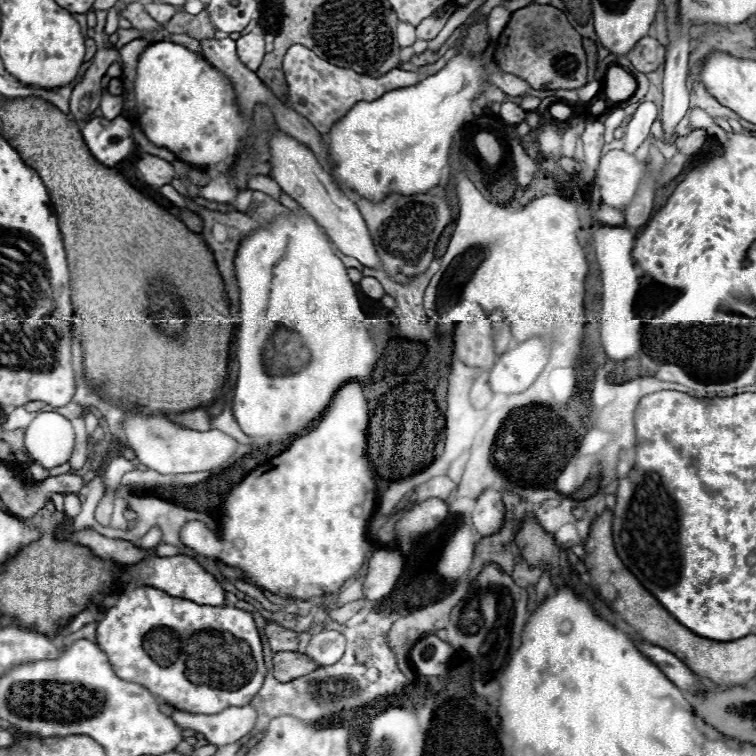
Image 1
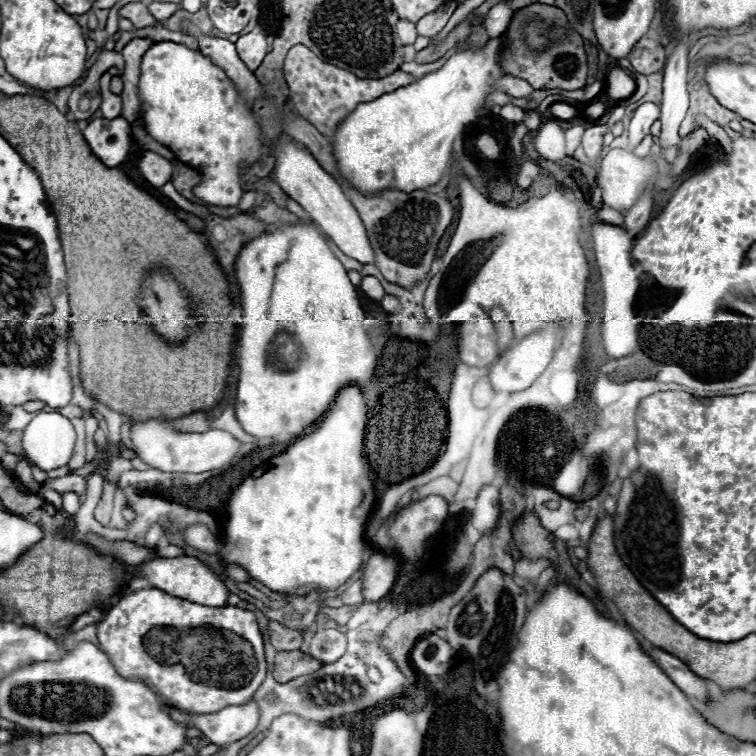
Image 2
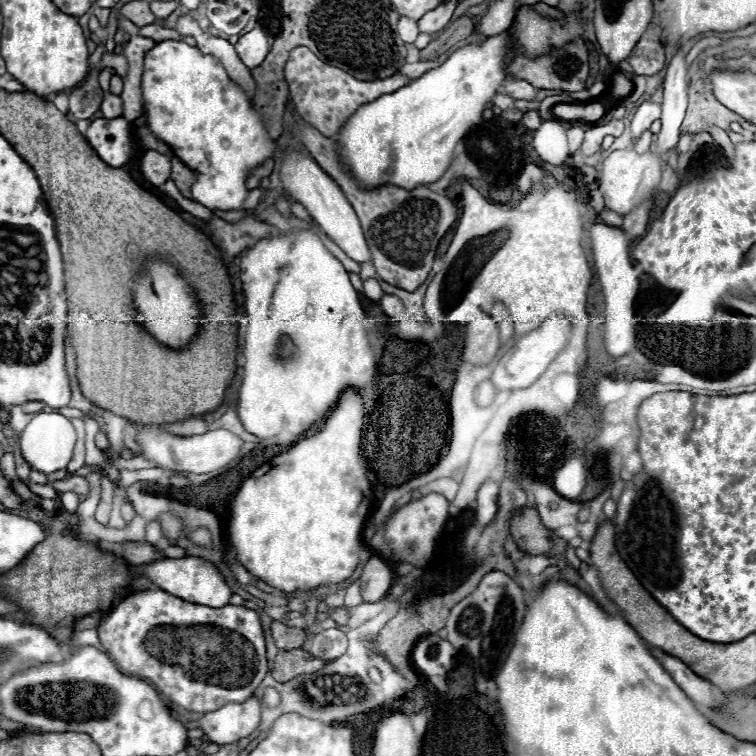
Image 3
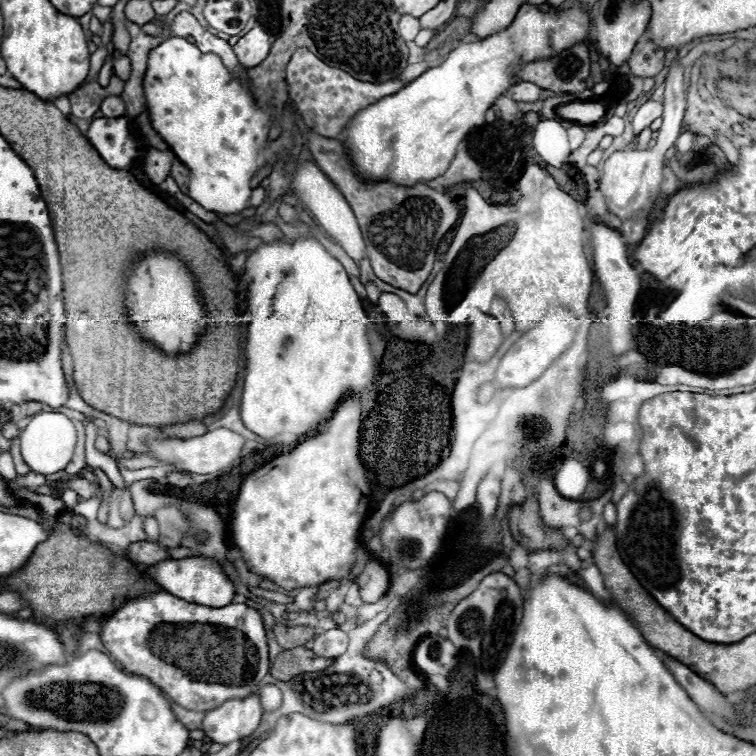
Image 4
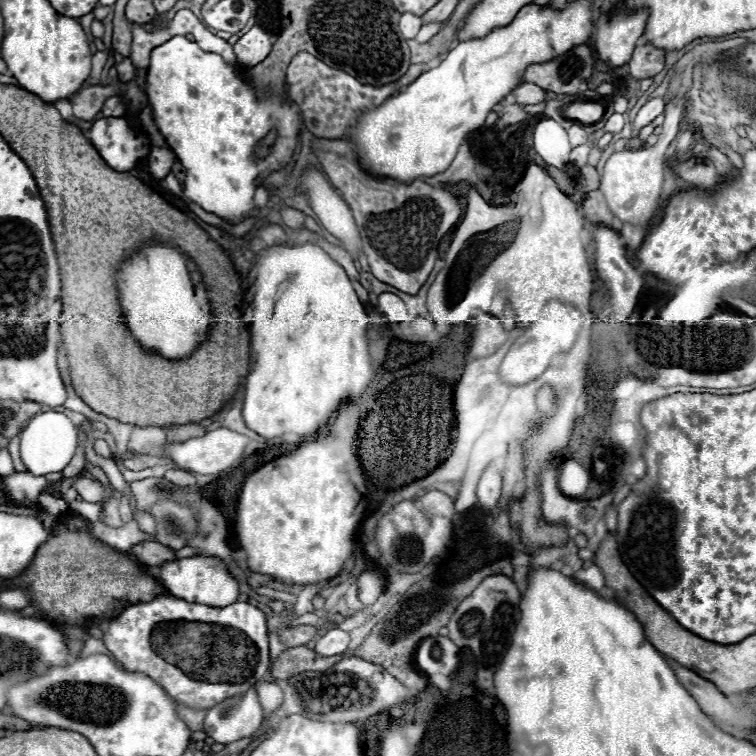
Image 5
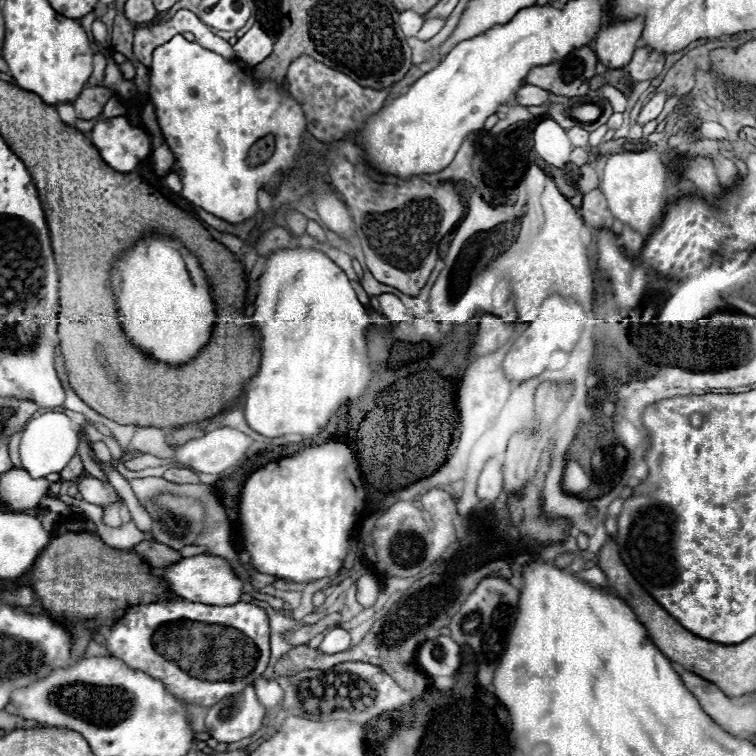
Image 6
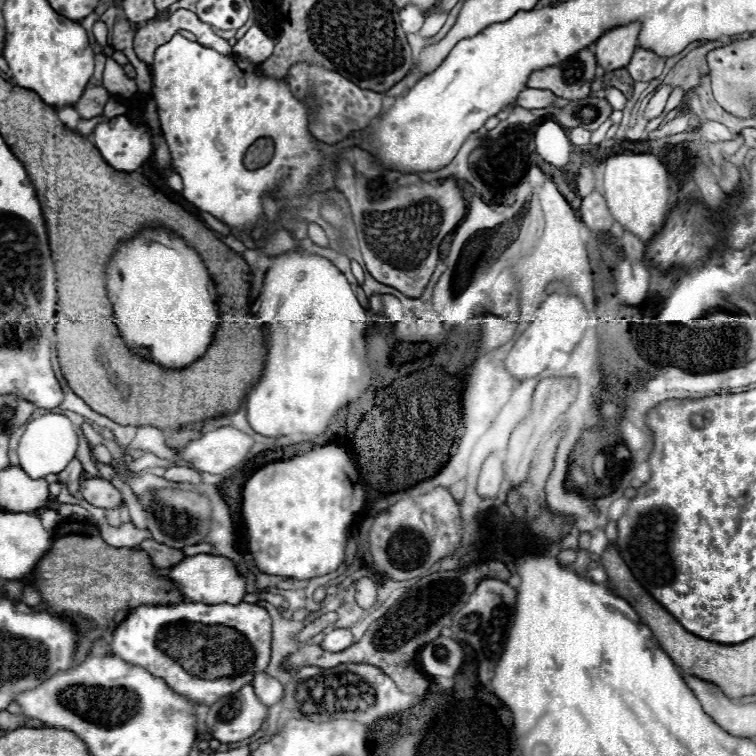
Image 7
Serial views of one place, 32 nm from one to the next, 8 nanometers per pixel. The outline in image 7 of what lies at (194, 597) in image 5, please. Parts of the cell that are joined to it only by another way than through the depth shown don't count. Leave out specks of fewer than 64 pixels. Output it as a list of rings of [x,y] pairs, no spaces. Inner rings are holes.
[[[198,554],[184,558],[176,566],[166,570],[166,578],[174,582],[178,592],[190,600],[190,602],[202,602],[202,604],[238,604],[242,602],[242,596],[246,594],[246,582],[244,578],[236,572],[232,560],[222,558],[222,556],[212,556],[212,554]]]

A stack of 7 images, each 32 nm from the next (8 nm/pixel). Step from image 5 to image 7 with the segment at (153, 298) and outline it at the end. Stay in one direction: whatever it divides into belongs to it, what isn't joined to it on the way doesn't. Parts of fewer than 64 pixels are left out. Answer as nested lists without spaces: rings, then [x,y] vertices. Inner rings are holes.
[[[150,228],[120,246],[108,262],[106,288],[112,300],[116,328],[120,328],[126,344],[144,360],[152,360],[164,368],[184,368],[196,362],[210,346],[218,328],[216,288],[200,256],[176,234],[162,228]]]

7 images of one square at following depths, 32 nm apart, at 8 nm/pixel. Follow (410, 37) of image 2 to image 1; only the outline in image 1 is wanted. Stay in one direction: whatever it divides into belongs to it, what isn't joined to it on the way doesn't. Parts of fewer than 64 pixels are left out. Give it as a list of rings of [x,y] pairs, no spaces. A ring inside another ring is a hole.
[[[400,22],[400,24],[398,24],[398,30],[396,30],[396,38],[398,38],[398,44],[400,44],[402,48],[412,46],[412,44],[416,42],[416,36],[414,36],[414,26]]]

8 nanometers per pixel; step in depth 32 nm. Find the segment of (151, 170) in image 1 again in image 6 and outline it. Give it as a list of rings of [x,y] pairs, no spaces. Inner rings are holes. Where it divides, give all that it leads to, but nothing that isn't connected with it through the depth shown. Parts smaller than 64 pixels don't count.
[[[162,144],[152,150],[150,162],[152,162],[152,170],[156,176],[166,176],[174,164],[174,154],[170,152],[170,148],[166,144]]]

